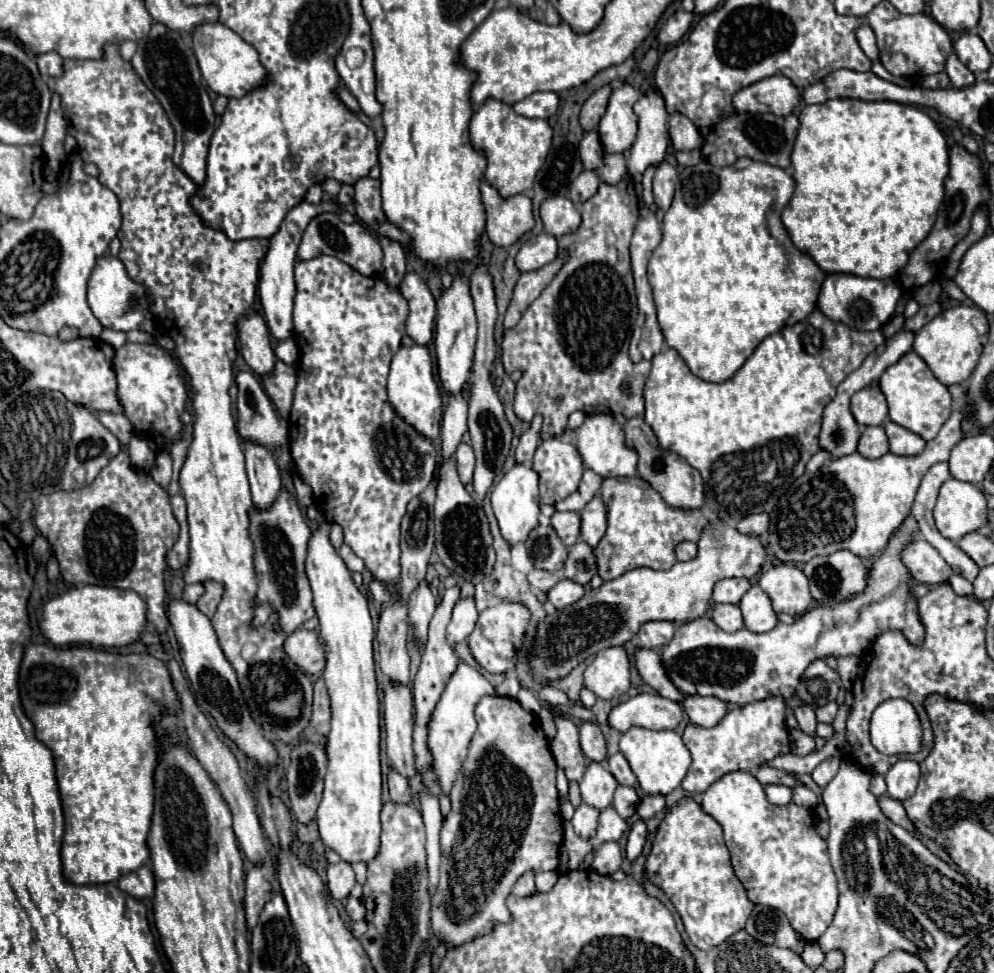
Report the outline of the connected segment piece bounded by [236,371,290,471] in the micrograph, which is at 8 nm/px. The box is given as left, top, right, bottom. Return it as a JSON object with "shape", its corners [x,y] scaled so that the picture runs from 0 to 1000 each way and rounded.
{"shape":[[[241,381],[237,385],[237,396],[239,396],[239,410],[237,410],[237,418],[239,418],[239,445],[241,449],[245,451],[252,451],[252,453],[258,453],[258,455],[264,455],[268,457],[270,461],[276,461],[276,459],[282,459],[282,482],[290,482],[292,484],[292,464],[290,464],[290,435],[286,431],[280,429],[280,424],[276,422],[274,418],[274,412],[272,408],[268,406],[264,394],[260,392],[260,387],[252,381]]]}

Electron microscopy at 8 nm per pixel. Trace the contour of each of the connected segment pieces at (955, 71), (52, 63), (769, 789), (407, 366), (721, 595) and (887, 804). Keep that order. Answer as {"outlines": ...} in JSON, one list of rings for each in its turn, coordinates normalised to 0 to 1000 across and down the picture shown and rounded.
{"outlines":[[[[956,57],[956,59],[954,59],[954,63],[952,63],[952,75],[954,75],[954,79],[956,79],[956,83],[958,83],[958,87],[960,87],[962,91],[976,89],[976,87],[982,83],[980,75],[974,73],[974,69],[968,67],[962,57]]],[[[54,52],[50,54],[42,54],[42,57],[36,57],[36,67],[40,71],[42,77],[62,77],[62,59]]],[[[771,807],[771,819],[779,827],[797,825],[797,811],[791,807]]],[[[412,355],[402,357],[394,369],[392,385],[390,385],[390,410],[392,416],[412,435],[421,445],[437,451],[443,447],[443,433],[445,433],[445,406],[437,385],[435,367],[431,355]]],[[[734,593],[734,595],[726,595],[718,601],[718,609],[716,616],[720,620],[744,620],[746,612],[755,605],[755,597],[753,595],[742,595],[742,593]]],[[[889,817],[889,819],[883,821],[883,827],[885,827],[887,836],[889,836],[895,844],[899,844],[901,848],[905,848],[905,850],[909,850],[909,852],[913,852],[913,854],[920,854],[920,848],[913,844],[911,834],[909,834],[909,829],[907,829],[905,823]]]]}

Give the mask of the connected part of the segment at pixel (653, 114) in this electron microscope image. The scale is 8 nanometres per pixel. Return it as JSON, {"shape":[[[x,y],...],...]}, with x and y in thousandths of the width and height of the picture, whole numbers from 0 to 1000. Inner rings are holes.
{"shape":[[[652,94],[638,108],[642,120],[642,141],[634,153],[632,161],[632,180],[638,188],[646,186],[646,178],[654,170],[664,170],[672,153],[672,131],[670,131],[670,110],[668,102]]]}

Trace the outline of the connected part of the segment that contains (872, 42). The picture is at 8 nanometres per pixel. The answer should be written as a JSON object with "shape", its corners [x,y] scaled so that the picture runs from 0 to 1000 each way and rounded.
{"shape":[[[867,24],[863,30],[861,30],[861,40],[867,48],[867,52],[877,61],[881,63],[883,61],[883,48],[881,48],[881,40],[879,40],[879,32],[873,24]]]}

